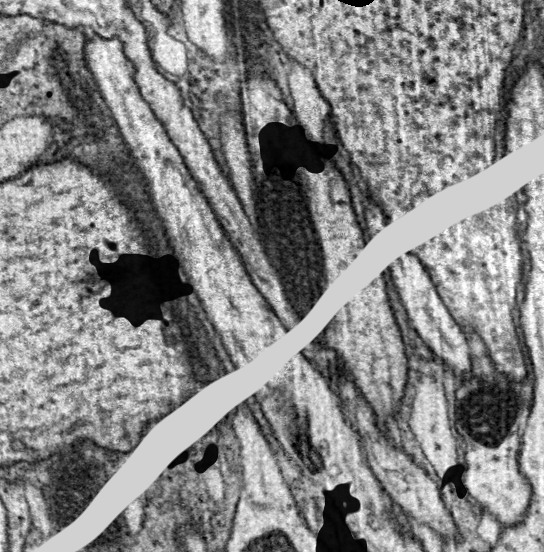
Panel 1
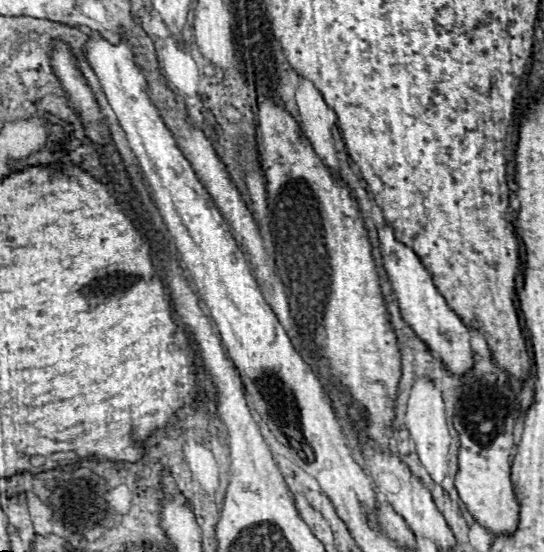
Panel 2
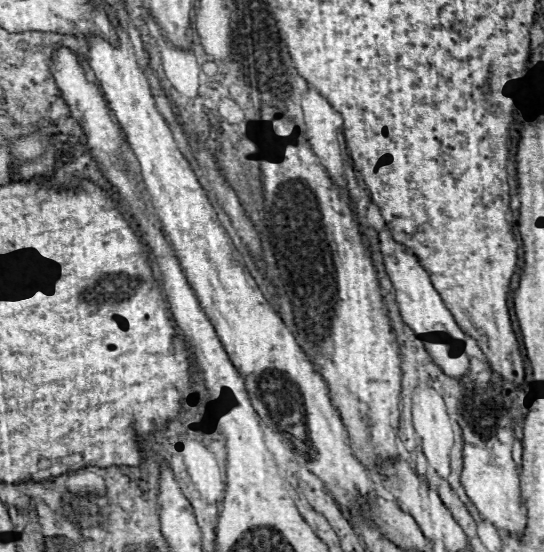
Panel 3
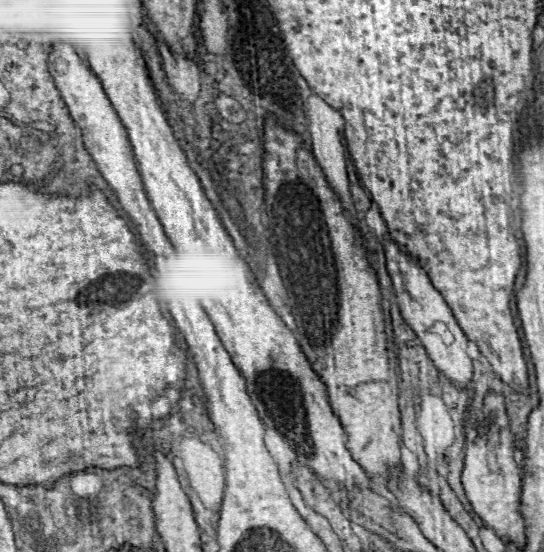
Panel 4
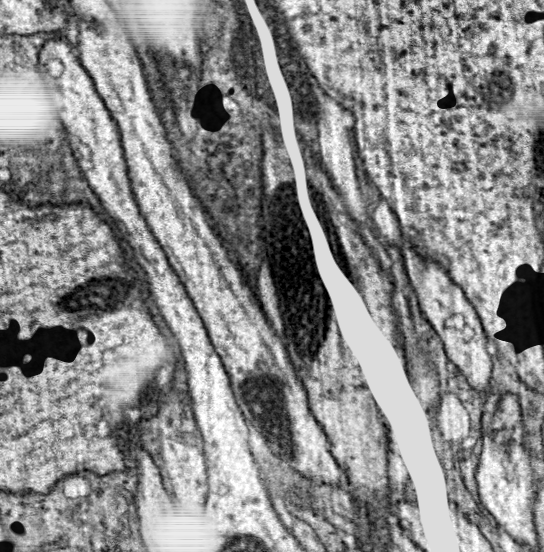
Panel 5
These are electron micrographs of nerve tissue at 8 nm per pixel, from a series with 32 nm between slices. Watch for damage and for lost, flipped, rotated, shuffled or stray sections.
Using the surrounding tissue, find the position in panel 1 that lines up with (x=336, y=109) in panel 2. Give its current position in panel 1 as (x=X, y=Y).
(x=332, y=102)

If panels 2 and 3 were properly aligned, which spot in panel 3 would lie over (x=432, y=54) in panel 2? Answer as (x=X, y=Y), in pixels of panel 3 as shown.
(x=433, y=53)

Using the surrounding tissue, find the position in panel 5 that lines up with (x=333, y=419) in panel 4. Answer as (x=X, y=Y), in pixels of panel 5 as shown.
(x=316, y=424)

